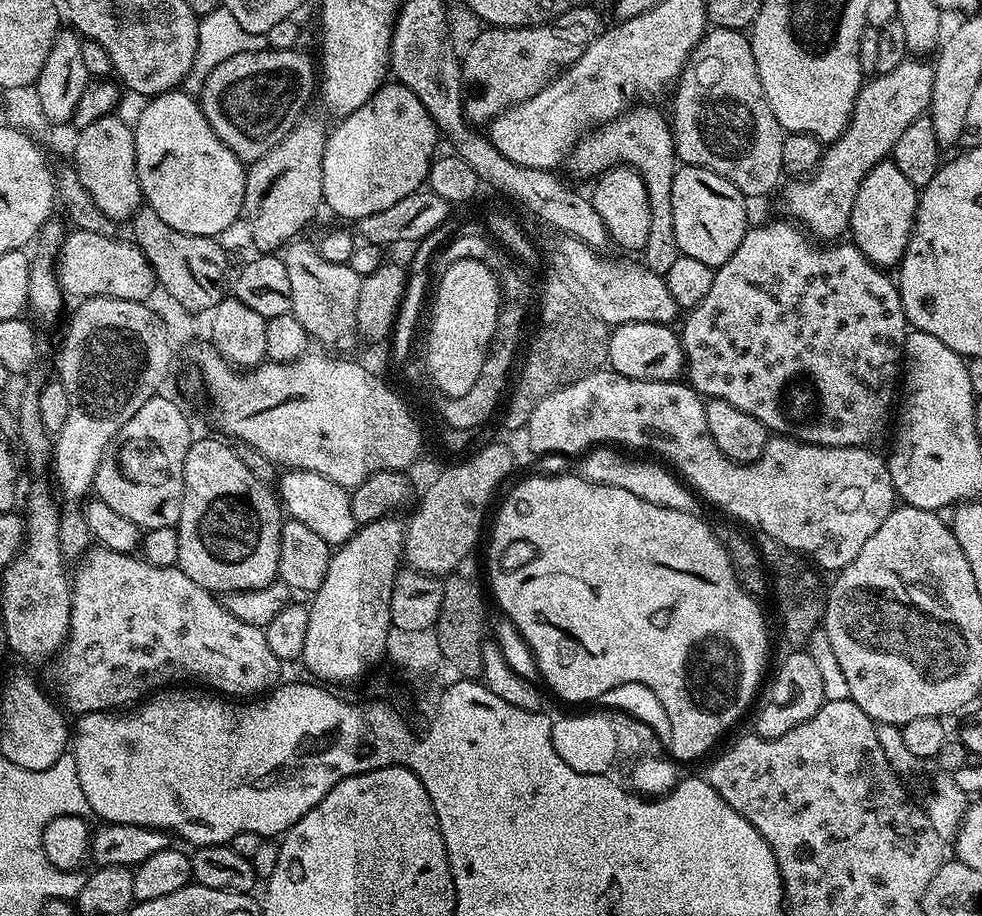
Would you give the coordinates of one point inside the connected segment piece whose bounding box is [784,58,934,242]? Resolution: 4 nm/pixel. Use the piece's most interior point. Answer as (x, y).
(821, 202)

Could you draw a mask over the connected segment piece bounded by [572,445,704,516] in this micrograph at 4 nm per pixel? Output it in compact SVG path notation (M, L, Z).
M597 445L593 449L579 455L572 468L573 475L584 481L592 481L596 485L616 486L635 494L643 501L653 502L654 505L666 506L667 509L681 510L682 513L692 513L699 516L704 507L701 497L692 491L679 477L665 465L654 460L630 460L622 456L611 445Z

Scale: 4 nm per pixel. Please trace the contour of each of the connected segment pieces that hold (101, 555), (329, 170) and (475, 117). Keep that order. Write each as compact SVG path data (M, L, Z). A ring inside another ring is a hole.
M92 546L80 557L75 568L76 576L74 572L70 580L72 609L68 639L52 668L52 680L60 691L59 699L62 704L64 699L63 707L69 713L120 710L143 701L157 690L181 682L207 686L228 698L252 698L275 688L281 679L282 662L266 643L264 629L234 618L213 593L186 578L180 567L163 568L149 564L136 554L127 556Z
M399 82L385 83L354 114L343 117L336 129L327 133L322 154L322 190L324 204L333 217L355 222L378 210L387 210L394 202L402 202L411 192L417 191L427 181L428 167L437 151L438 133L426 106Z
M568 8L556 24L549 28L541 26L525 26L522 28L498 28L485 27L485 32L480 32L472 40L468 49L463 49L460 60L460 78L466 89L464 97L464 115L476 126L487 125L488 121L500 116L513 104L521 104L530 98L534 98L554 77L565 67L564 52L579 53L589 48L593 42L606 31L606 23L592 8Z

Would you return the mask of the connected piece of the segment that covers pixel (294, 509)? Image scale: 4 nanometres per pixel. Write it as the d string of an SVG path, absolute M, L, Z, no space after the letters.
M301 468L284 470L278 476L278 499L283 511L291 519L302 522L322 538L329 546L345 544L356 533L357 524L354 514L350 514L349 489L338 486L338 482L330 482L330 478L322 478L322 474L307 472Z

